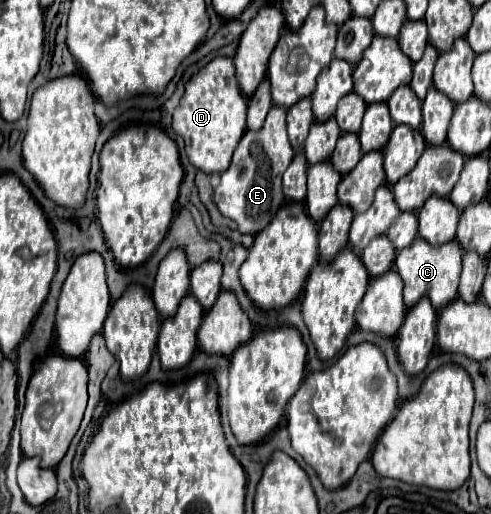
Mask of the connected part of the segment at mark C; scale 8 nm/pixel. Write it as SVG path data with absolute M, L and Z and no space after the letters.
M416 237L412 245L396 255L396 271L404 279L404 303L412 307L422 295L426 295L436 309L448 305L458 295L458 281L462 271L462 247L456 241L432 247L426 239Z

